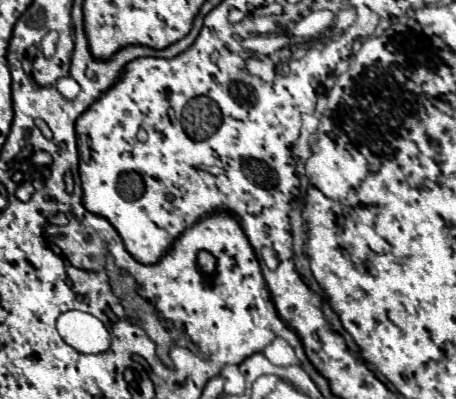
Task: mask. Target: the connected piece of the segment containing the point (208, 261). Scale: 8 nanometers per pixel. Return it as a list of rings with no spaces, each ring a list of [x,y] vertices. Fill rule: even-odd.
[[[200,250],[198,256],[198,266],[200,266],[200,270],[202,270],[206,276],[212,276],[212,274],[214,274],[214,268],[216,268],[216,258],[214,258],[210,252],[206,252],[206,250]]]

